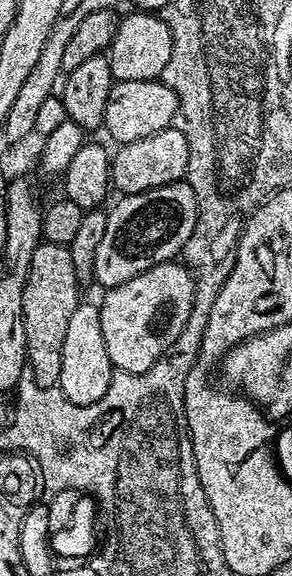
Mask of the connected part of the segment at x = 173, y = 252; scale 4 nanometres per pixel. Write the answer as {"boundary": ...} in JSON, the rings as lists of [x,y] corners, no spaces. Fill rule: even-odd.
{"boundary":[[[181,181],[178,183],[171,183],[165,187],[155,187],[149,191],[143,191],[137,195],[125,195],[123,197],[117,198],[117,203],[110,207],[108,211],[108,220],[106,221],[106,233],[102,233],[102,242],[98,244],[98,249],[94,253],[94,269],[92,270],[92,278],[98,284],[101,283],[101,288],[107,289],[110,287],[117,287],[122,285],[126,281],[130,281],[130,277],[138,277],[140,271],[145,271],[150,269],[154,265],[159,263],[166,263],[175,260],[177,256],[183,252],[186,241],[190,237],[190,233],[194,229],[196,224],[196,198],[194,197],[194,189],[190,189],[190,185],[186,181]]]}

